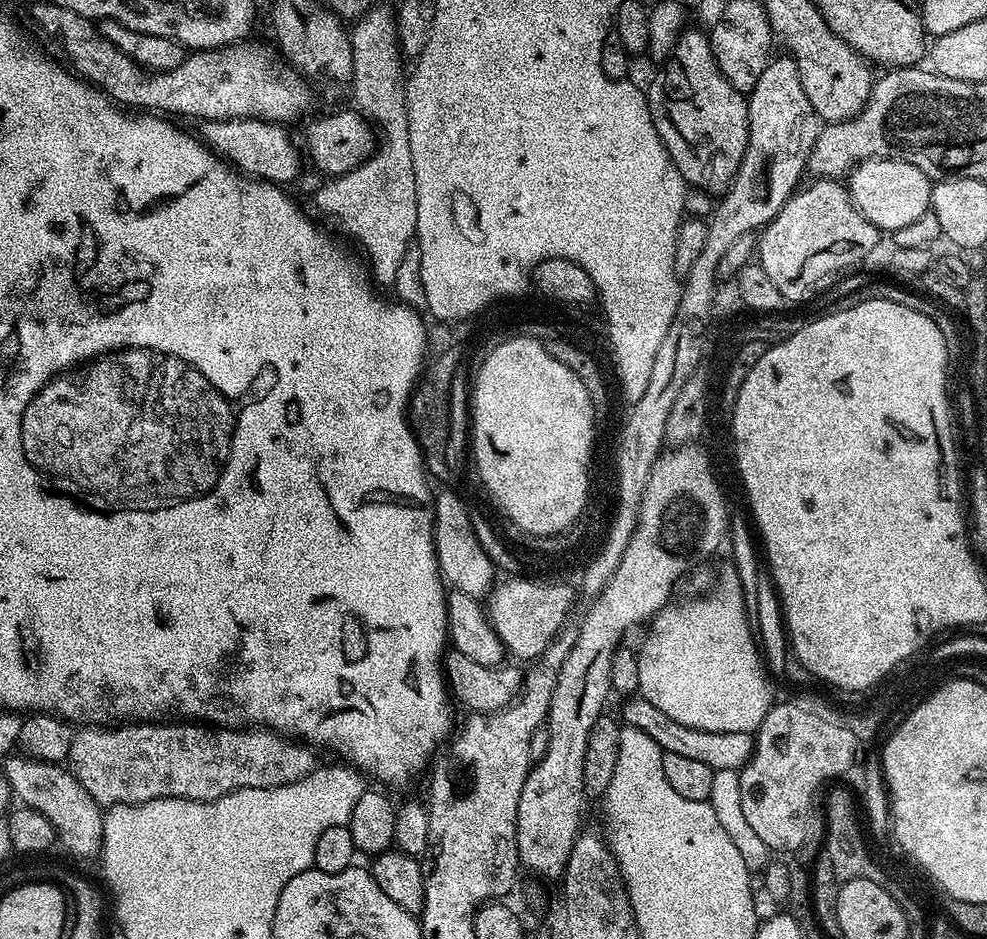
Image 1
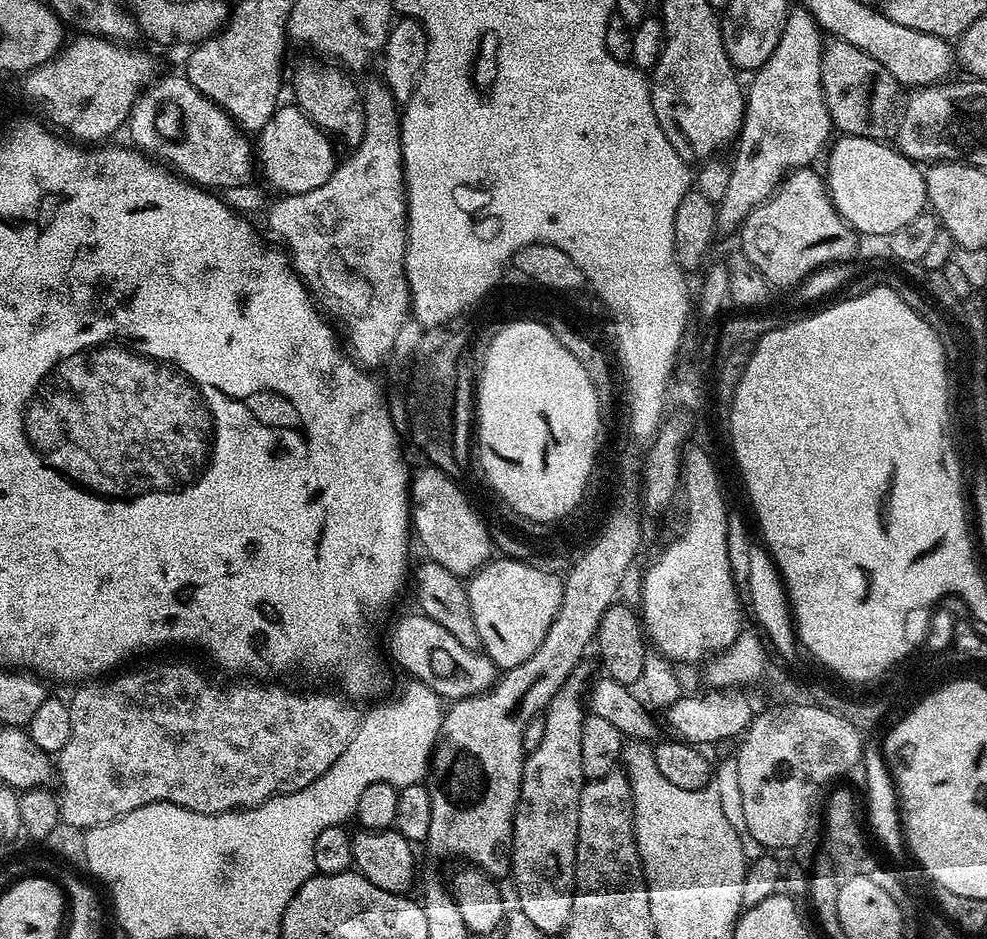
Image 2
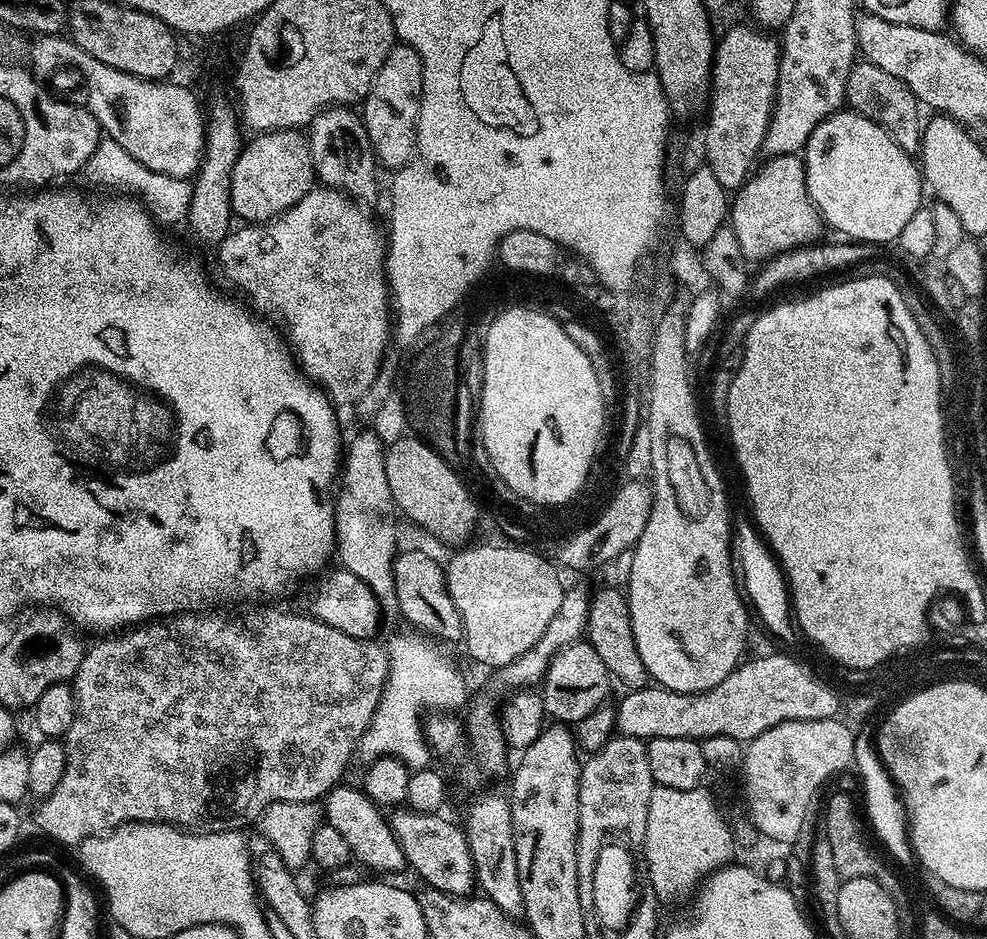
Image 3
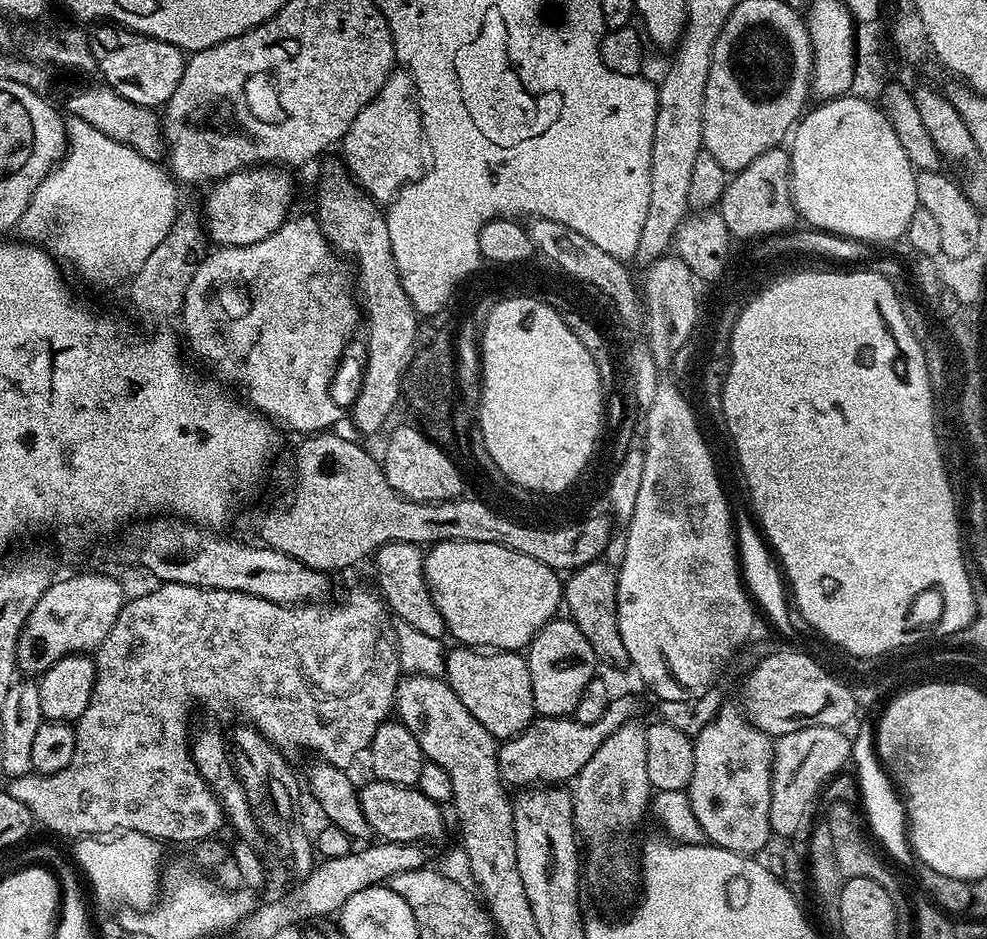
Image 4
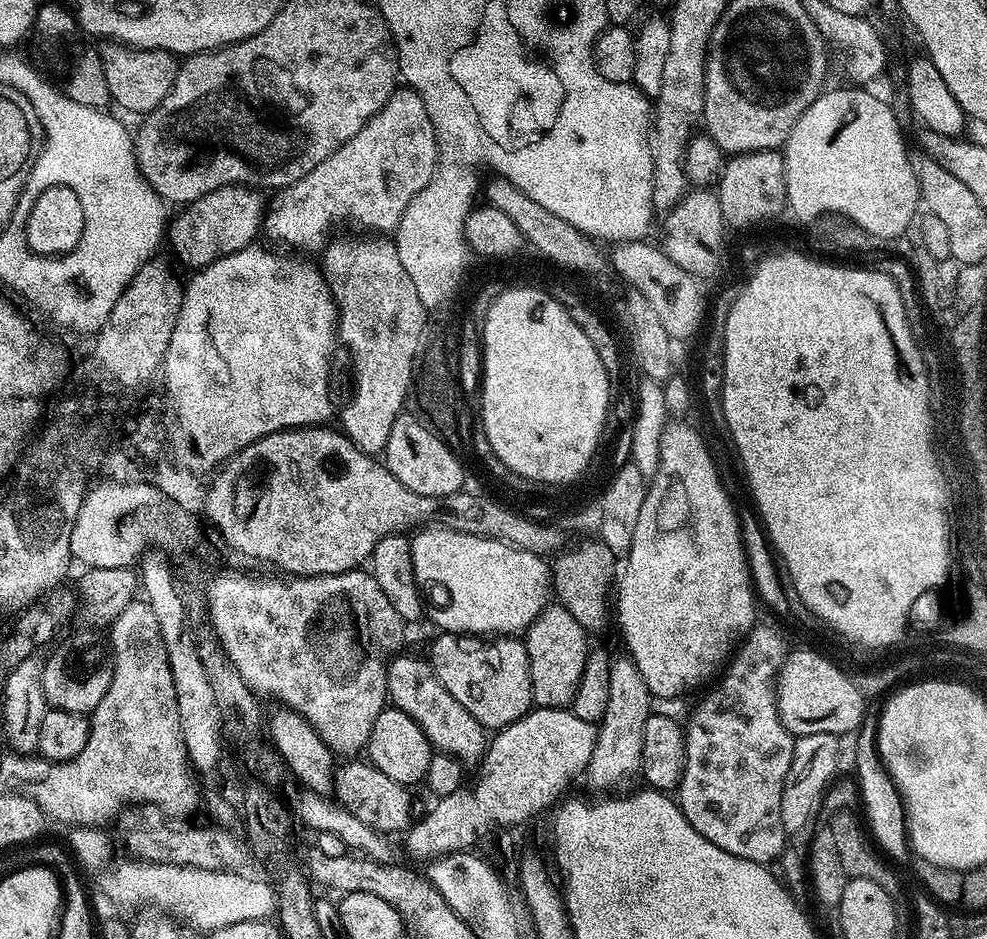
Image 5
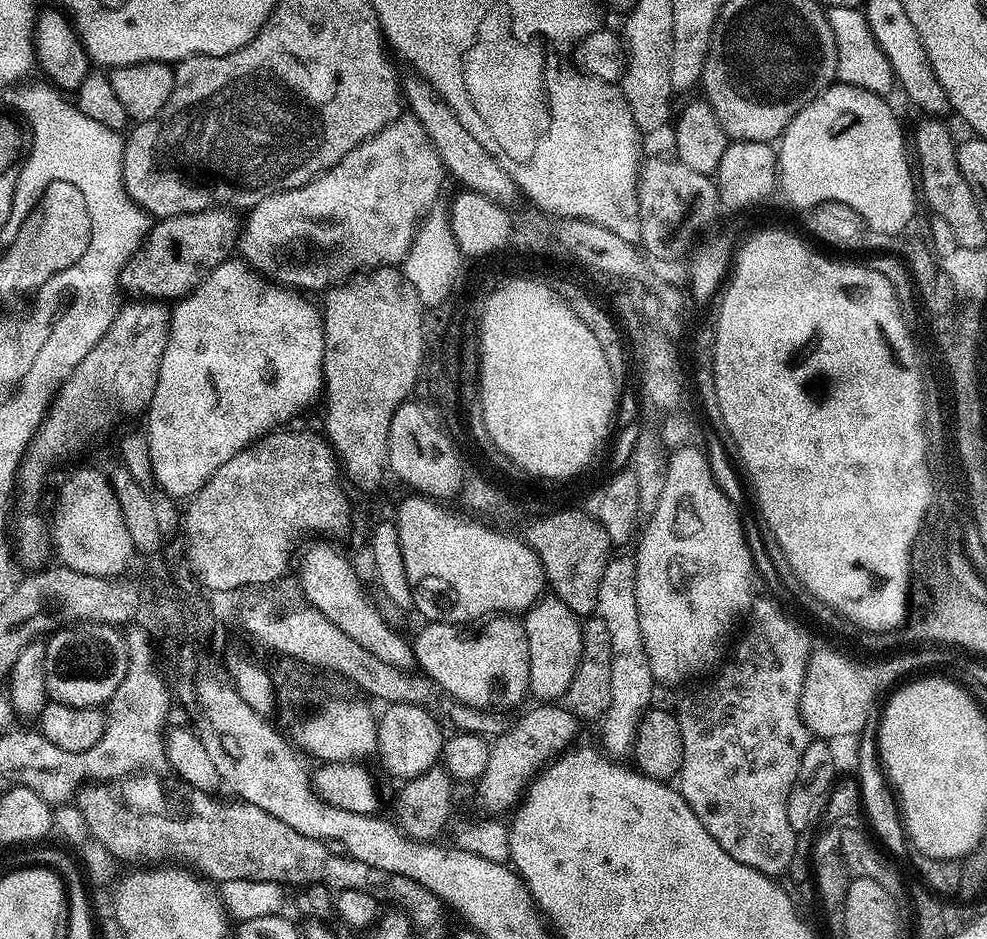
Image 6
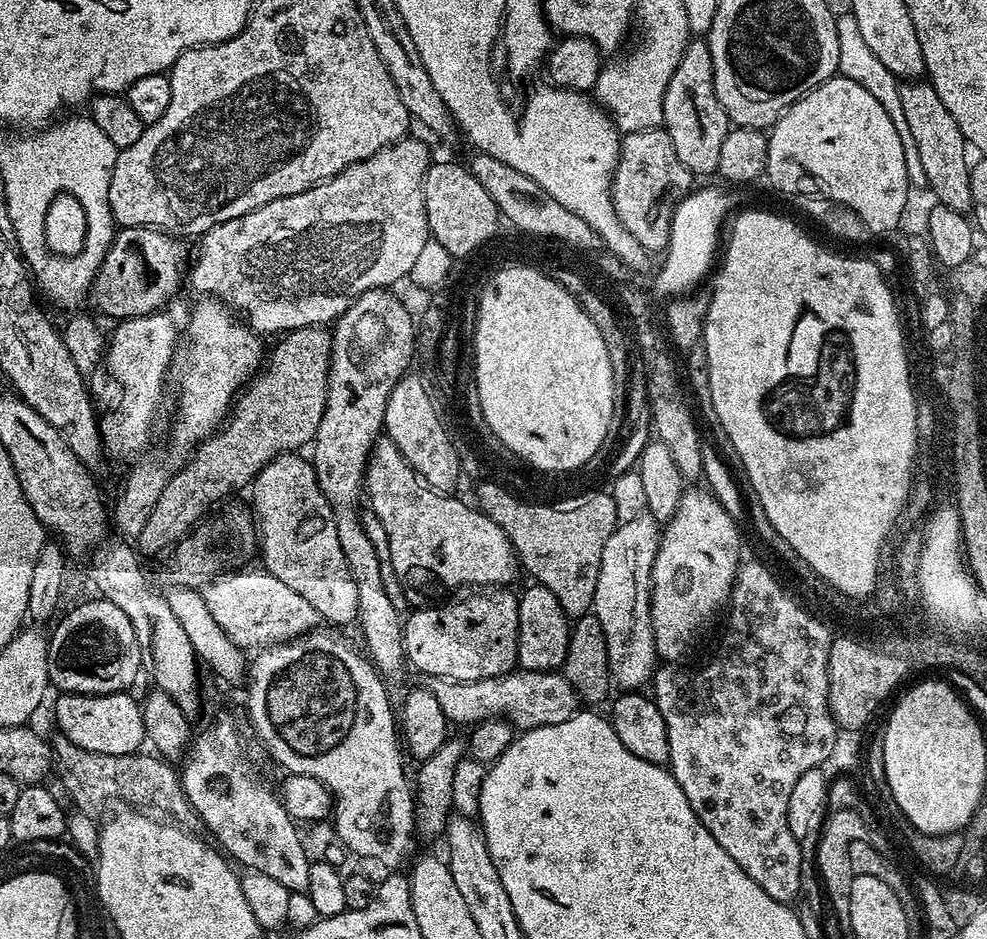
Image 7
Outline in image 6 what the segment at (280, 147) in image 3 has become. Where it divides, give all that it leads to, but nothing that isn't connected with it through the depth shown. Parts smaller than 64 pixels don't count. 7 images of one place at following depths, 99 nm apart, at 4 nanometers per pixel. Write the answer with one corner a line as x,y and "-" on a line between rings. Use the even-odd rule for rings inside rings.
212,208
209,212
183,212
181,216
166,216
160,219
157,219
155,223
149,227
148,234
144,238
142,247
140,248
138,255
131,256
126,262
126,266
120,272
120,282
119,287
125,292
128,291
132,298
143,298
148,302
179,302
184,299
184,297
189,296
196,287
204,281
213,270
215,270
222,261
229,259
231,250
233,251
234,245
238,240
238,224
235,224
232,221
233,213
228,210
221,210
219,208

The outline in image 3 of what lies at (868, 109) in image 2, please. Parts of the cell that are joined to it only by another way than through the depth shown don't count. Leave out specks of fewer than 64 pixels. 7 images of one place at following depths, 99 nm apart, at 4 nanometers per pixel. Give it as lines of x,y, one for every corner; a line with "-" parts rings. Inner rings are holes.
857,62
849,72
849,80
846,82
845,101
851,111
862,114
866,118
873,120
878,126
882,126
892,135
892,140
909,154
919,153
920,138
922,135
922,105
913,92
894,74
886,74
878,66
867,62

